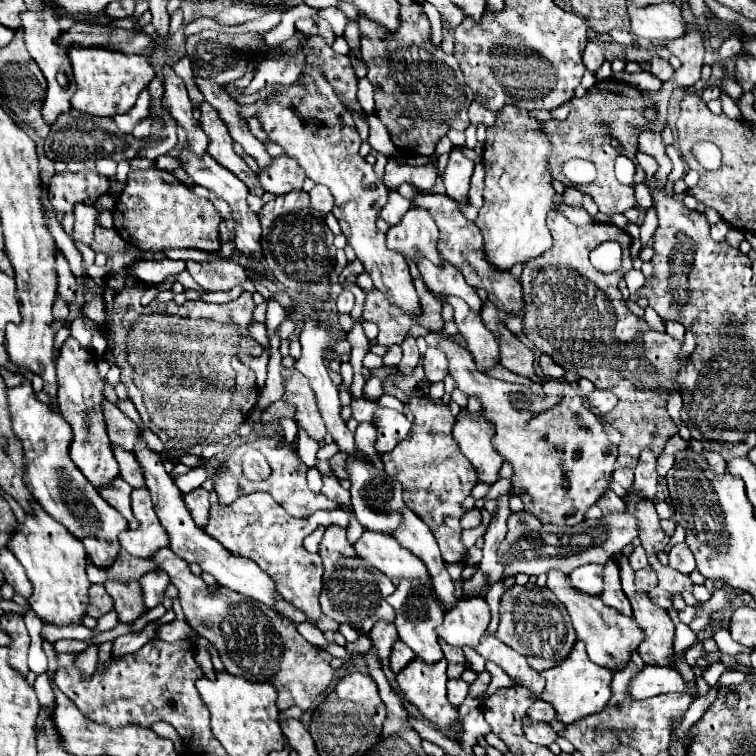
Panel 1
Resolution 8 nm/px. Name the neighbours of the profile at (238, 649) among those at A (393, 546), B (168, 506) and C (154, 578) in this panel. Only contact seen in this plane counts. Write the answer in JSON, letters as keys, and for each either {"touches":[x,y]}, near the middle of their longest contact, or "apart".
{"A":"apart","B":{"touches":[252,599]},"C":{"touches":[166,574]}}

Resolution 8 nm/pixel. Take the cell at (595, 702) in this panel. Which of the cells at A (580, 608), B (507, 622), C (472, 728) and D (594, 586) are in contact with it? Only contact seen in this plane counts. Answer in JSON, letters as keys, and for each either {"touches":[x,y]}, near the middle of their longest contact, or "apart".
{"A":{"touches":[592,660]},"B":{"touches":[562,660]},"C":"apart","D":"apart"}

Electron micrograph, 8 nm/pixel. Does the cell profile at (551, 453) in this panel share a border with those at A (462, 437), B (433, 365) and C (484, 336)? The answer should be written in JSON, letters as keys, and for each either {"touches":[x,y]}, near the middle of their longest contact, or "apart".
{"A":{"touches":[493,435]},"B":{"touches":[446,357]},"C":{"touches":[474,361]}}

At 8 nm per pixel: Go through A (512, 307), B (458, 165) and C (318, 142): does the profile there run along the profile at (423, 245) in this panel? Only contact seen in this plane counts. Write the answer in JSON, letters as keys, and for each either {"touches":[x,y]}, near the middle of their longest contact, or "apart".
{"A":{"touches":[435,224]},"B":"apart","C":{"touches":[392,248]}}

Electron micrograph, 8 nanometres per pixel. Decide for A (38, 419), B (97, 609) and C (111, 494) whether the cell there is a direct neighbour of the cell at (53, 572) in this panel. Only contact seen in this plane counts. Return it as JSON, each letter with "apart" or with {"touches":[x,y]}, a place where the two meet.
{"A":{"touches":[65,528]},"B":{"touches":[89,598]},"C":"apart"}

